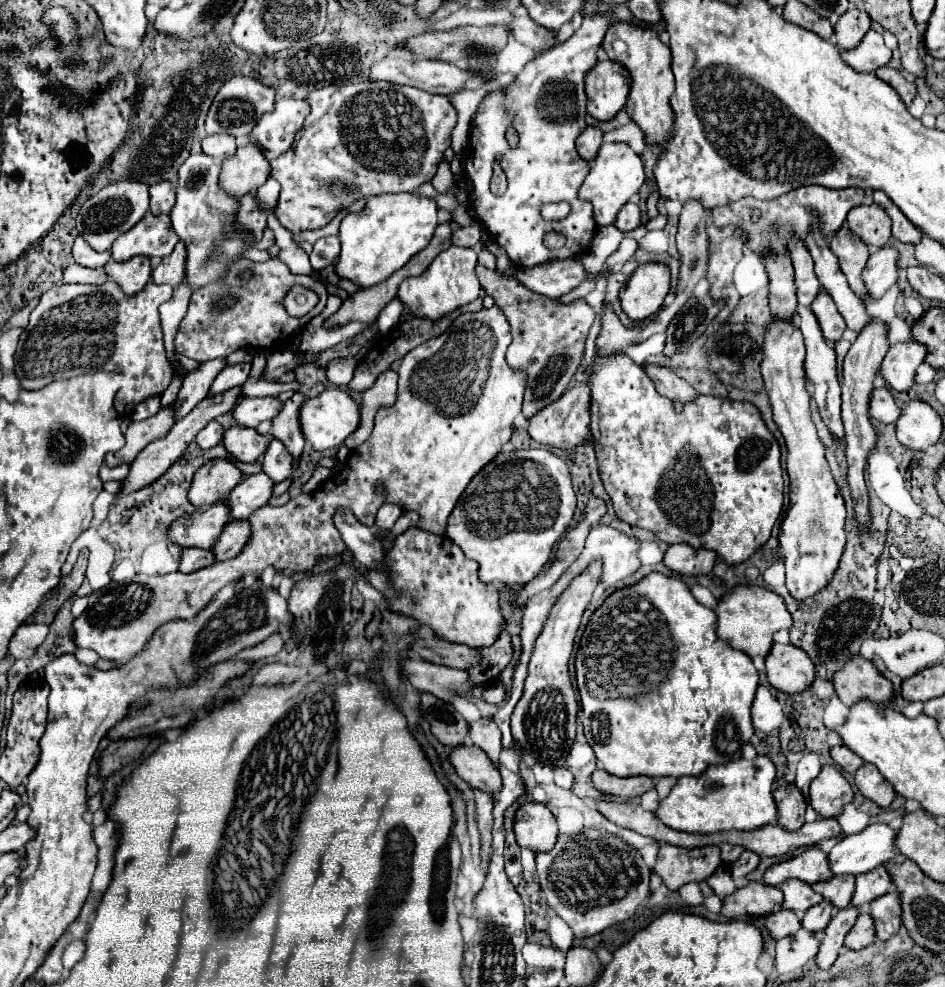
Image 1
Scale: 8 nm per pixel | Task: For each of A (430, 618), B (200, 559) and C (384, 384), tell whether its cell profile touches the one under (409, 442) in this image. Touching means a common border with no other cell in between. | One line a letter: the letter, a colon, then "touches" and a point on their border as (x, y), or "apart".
A: touches (430, 531)
B: touches (197, 569)
C: touches (396, 396)

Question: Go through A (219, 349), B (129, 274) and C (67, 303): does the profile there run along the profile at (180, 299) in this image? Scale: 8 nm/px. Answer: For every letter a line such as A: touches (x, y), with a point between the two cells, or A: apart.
A: touches (181, 322)
B: apart
C: touches (162, 328)

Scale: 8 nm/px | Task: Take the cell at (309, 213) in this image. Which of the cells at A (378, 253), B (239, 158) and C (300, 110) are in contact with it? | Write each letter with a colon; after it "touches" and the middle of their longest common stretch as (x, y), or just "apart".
A: touches (389, 192)
B: touches (270, 168)
C: touches (297, 132)

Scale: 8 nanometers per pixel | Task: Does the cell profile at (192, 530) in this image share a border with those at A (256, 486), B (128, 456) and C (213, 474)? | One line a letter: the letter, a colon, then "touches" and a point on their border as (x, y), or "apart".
A: touches (229, 508)
B: apart
C: touches (217, 501)

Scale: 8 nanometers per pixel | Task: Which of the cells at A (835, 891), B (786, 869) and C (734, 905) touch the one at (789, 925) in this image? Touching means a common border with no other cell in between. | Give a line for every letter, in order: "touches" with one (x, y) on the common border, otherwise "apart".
A: apart
B: apart
C: touches (775, 912)

